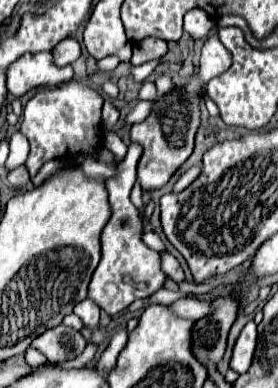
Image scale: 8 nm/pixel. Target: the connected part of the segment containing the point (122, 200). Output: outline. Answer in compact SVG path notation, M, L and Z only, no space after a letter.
M129 144L123 160L117 160L107 148L99 152L99 162L113 166L115 176L105 180L109 192L109 204L111 204L111 218L101 232L101 262L93 272L89 284L89 298L109 316L125 310L135 300L147 298L153 292L161 290L167 280L167 274L161 270L159 254L141 242L141 218L139 218L139 210L131 202L131 188L135 184L135 168L139 156L141 156L139 144Z

